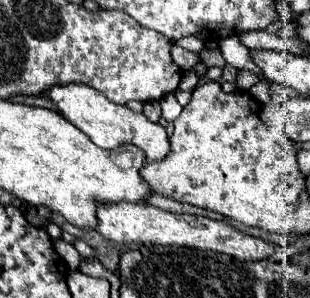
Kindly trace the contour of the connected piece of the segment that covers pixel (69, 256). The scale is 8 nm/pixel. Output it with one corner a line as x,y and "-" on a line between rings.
57,240
55,244
55,250
57,250
57,254
67,262
67,266
69,266
69,270
79,270
79,264
81,264
81,256
79,256
79,252
75,250
75,246
73,244
67,244
65,240

